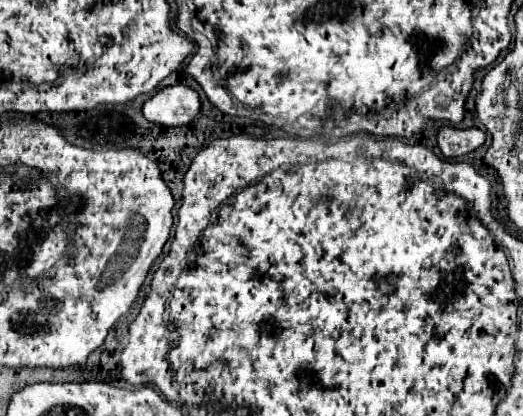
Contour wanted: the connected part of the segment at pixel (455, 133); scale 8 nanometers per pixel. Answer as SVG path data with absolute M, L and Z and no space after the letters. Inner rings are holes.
M440 127L436 139L438 139L438 147L446 157L460 157L464 153L478 149L486 141L486 133L476 127L470 129Z

